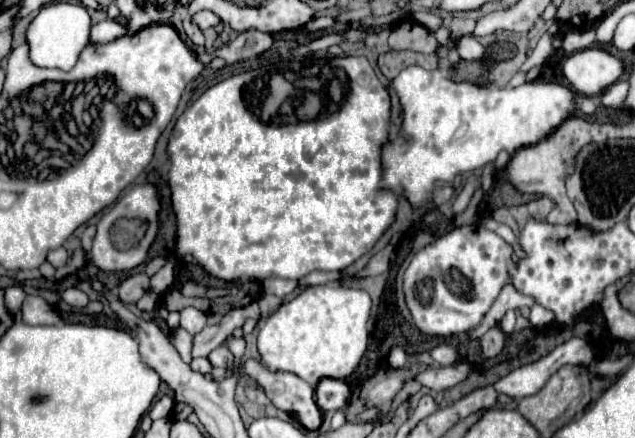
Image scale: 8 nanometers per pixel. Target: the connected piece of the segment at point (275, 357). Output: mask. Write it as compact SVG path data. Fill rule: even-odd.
M340 284L308 286L294 300L282 304L260 328L258 352L262 356L264 366L268 366L270 370L292 372L312 386L316 386L320 378L338 378L338 380L348 378L360 364L360 358L364 356L368 346L366 322L370 318L370 308L372 308L372 298L366 290L348 288Z

